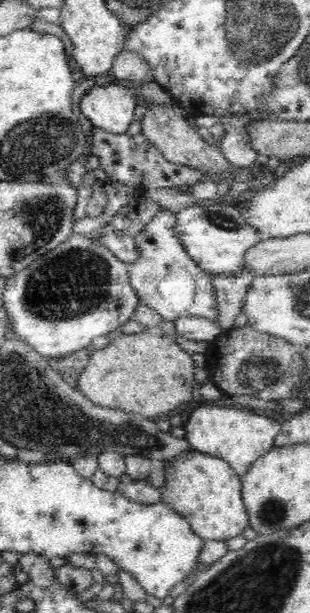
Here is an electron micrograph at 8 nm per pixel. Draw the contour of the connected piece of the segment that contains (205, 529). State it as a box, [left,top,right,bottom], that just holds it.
[161,450,250,541]

